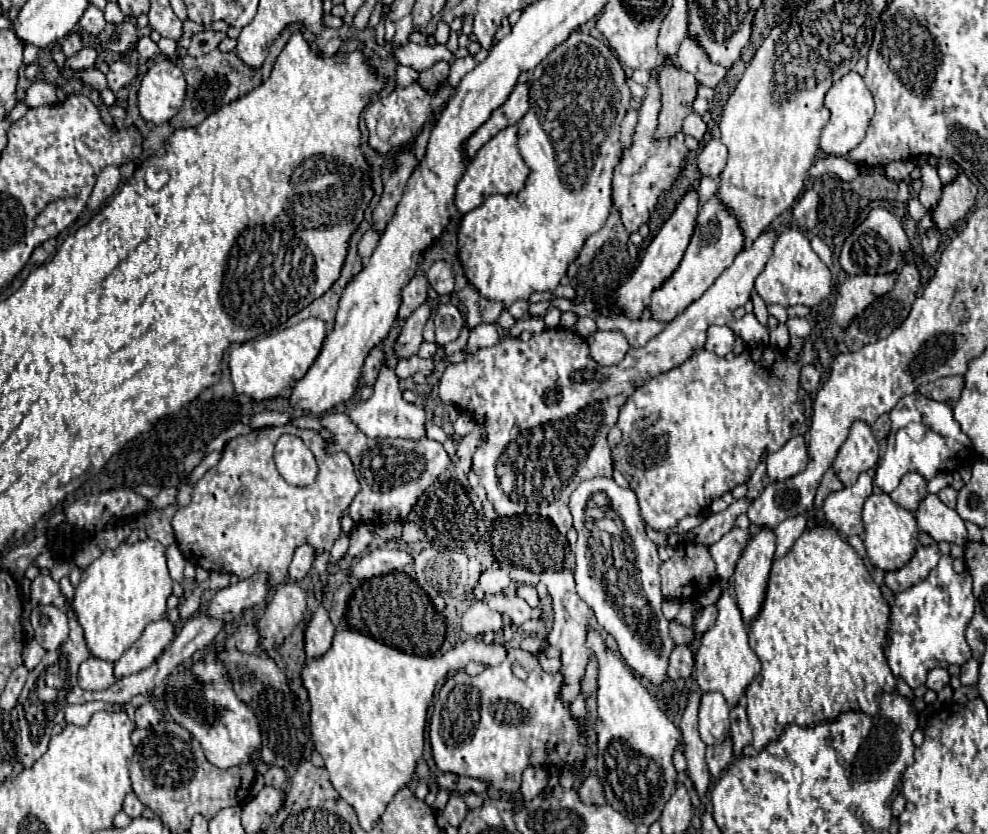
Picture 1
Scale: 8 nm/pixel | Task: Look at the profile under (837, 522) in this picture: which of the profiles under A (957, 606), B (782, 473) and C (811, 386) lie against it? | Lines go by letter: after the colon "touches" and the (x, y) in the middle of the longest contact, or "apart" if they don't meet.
A: apart
B: apart
C: apart

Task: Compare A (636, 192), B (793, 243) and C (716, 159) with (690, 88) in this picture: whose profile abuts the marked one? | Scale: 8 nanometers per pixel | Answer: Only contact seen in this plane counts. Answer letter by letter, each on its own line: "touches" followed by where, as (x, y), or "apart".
A: touches (660, 109)
B: apart
C: apart

